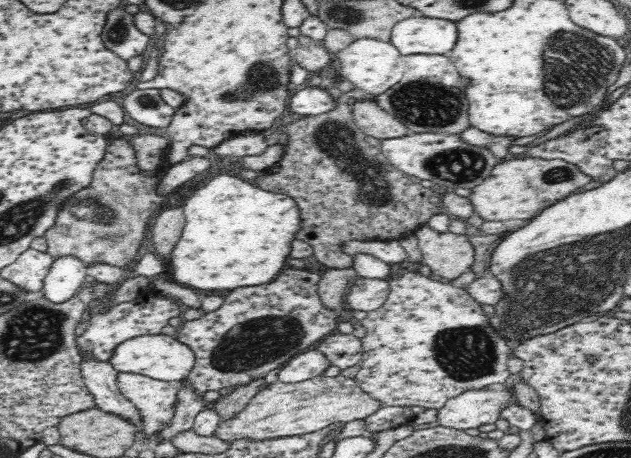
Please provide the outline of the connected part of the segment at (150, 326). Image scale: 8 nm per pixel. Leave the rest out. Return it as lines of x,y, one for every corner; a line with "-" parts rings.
95,281
91,284
93,287
94,299
100,301
97,307
90,311
90,328
88,328
83,335
76,337
78,348
81,355
92,355
98,361
104,363
111,361
117,345
121,345
123,341
127,339
133,339
133,337
141,337
141,335
158,335
161,334
163,328
169,324
169,320
174,317
179,318
179,305
169,299
169,297
161,295
151,289
145,289
142,296
133,299
132,301
125,301
117,305
109,307
105,310
105,305
114,298
114,296
107,296
107,291
115,293
117,291
117,284
108,284

